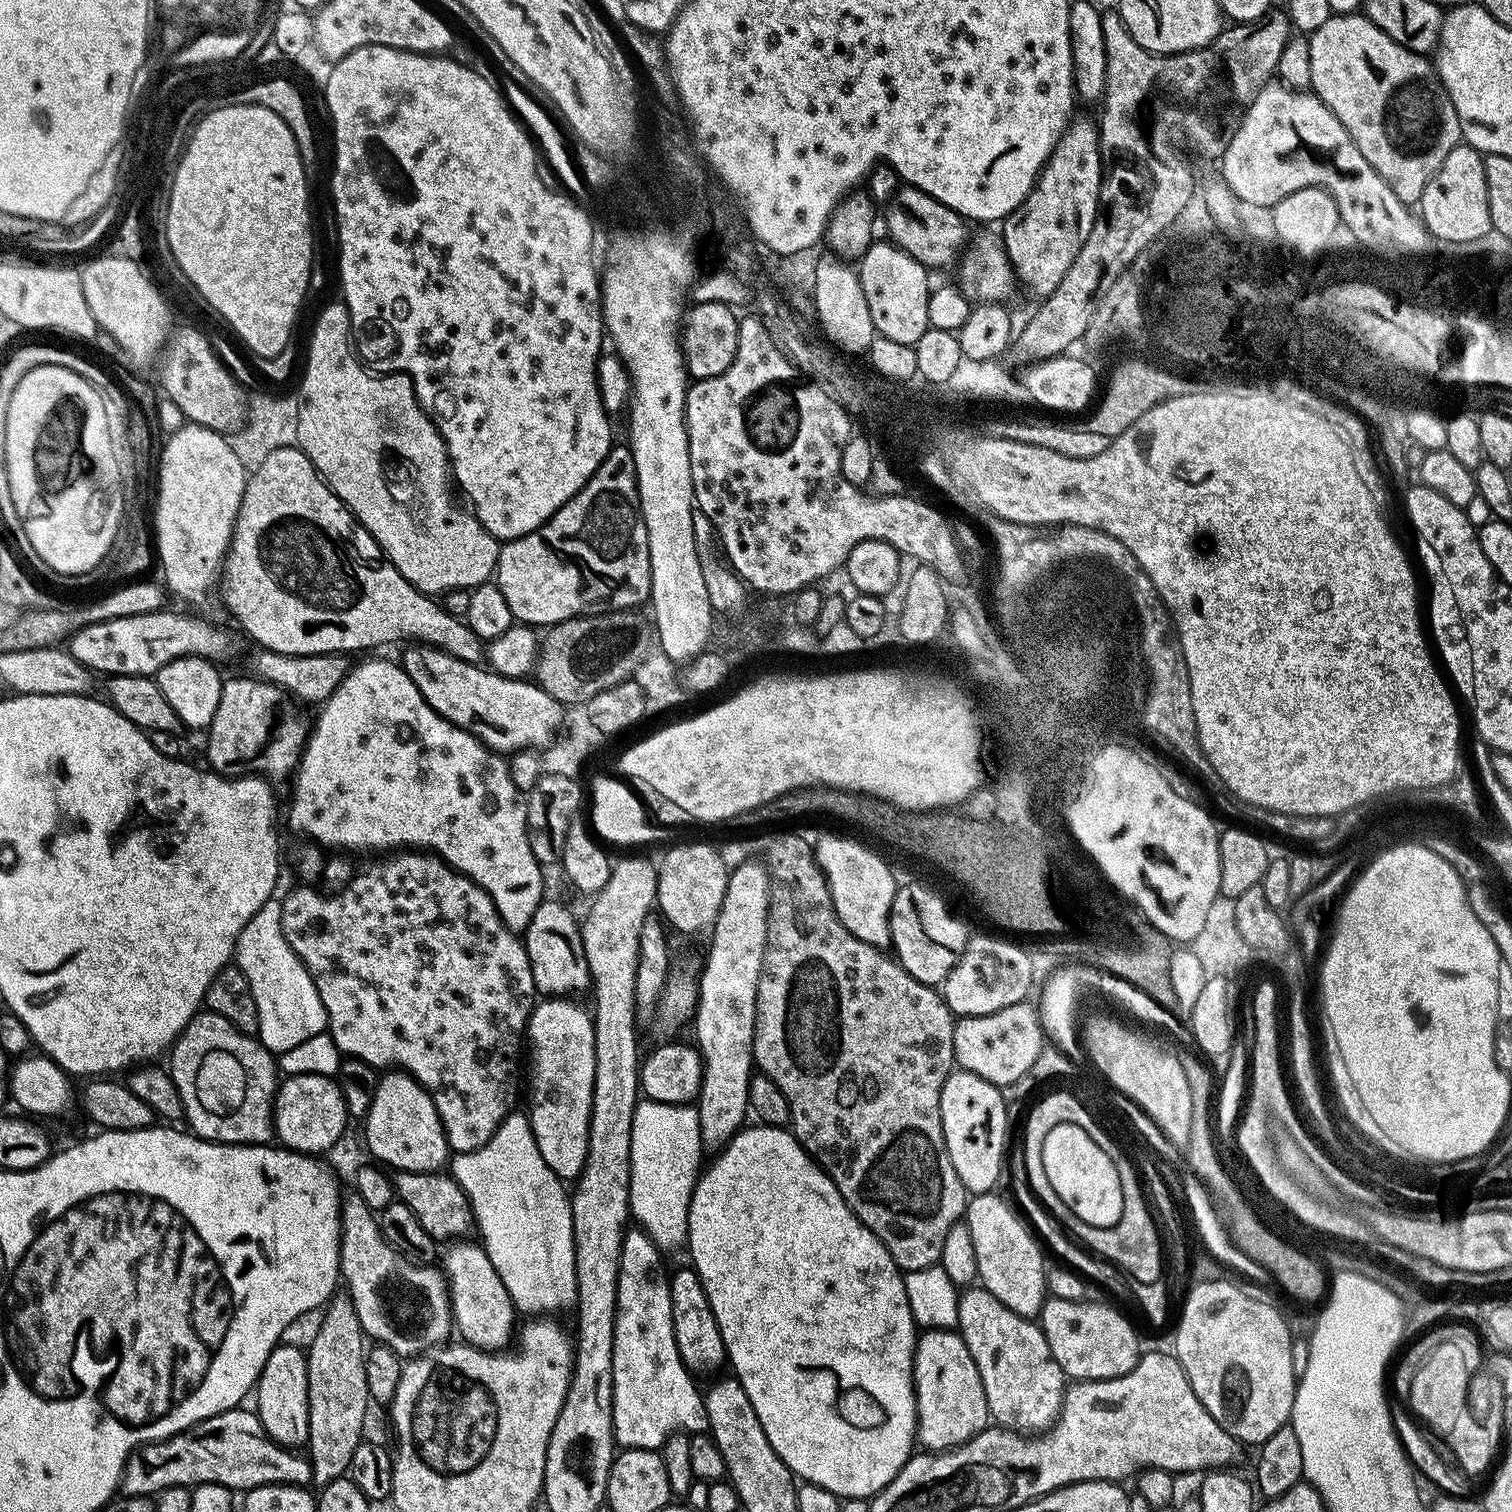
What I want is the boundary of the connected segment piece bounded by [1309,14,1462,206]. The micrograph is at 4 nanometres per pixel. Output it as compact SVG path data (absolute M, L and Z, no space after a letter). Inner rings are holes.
M1333 14L1323 26L1311 33L1309 48L1311 91L1337 116L1342 126L1346 126L1358 150L1362 150L1362 158L1374 166L1376 173L1388 183L1394 194L1398 194L1400 201L1409 206L1419 205L1428 179L1435 174L1446 154L1450 154L1450 150L1454 150L1462 140L1458 110L1454 110L1454 102L1450 102L1448 91L1440 83L1433 61L1427 55L1411 52L1394 42L1390 34L1384 34L1363 14ZM1388 124L1392 124L1393 138L1401 140L1404 145L1392 141Z

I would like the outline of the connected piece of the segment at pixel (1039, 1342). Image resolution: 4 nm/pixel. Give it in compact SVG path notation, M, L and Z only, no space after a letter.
M978 1284L960 1292L958 1318L956 1328L978 1366L991 1419L999 1427L1010 1428L1021 1434L1039 1434L1051 1428L1053 1421L1060 1415L1066 1391L1066 1377L1057 1360L1053 1358L1043 1329L1033 1319L1020 1317L1010 1308L1006 1308L992 1292Z

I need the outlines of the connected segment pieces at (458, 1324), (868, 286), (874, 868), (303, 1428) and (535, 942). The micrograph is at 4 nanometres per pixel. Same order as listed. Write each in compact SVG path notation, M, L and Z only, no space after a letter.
M456 1242L452 1249L449 1250L448 1253L444 1256L444 1264L442 1263L442 1271L448 1282L448 1295L452 1297L452 1318L454 1321L454 1328L457 1333L461 1332L463 1339L467 1341L467 1343L475 1344L478 1348L483 1348L485 1350L504 1350L509 1347L508 1339L513 1339L514 1336L514 1328L512 1332L512 1323L515 1322L516 1316L518 1317L517 1309L514 1307L512 1303L512 1299L510 1298L510 1294L506 1290L506 1286L502 1286L502 1278L498 1278L498 1270L494 1270L494 1266L490 1262L490 1258L484 1252L483 1247L479 1243L476 1244L460 1244L464 1242Z
M876 238L858 260L858 275L866 298L866 306L870 310L870 318L876 327L876 336L885 336L890 338L892 342L902 342L914 346L930 327L927 316L930 293L929 269L925 268L922 262L916 261L906 250L893 244L890 239Z
M824 836L815 841L814 851L820 869L828 879L832 901L840 920L862 942L877 946L887 945L892 939L892 903L896 898L898 880L892 877L888 864L876 852L848 836Z
M281 1342L273 1348L262 1374L256 1380L254 1397L256 1417L262 1422L266 1434L275 1444L300 1450L307 1445L310 1412L307 1410L307 1360L305 1349Z
M545 898L541 900L538 910L534 912L534 918L532 919L532 925L529 928L523 929L522 939L524 941L524 949L528 951L528 957L530 958L530 970L534 974L534 982L536 983L536 991L541 997L544 998L564 998L569 994L576 994L572 992L580 992L589 987L592 983L592 975L588 972L588 959L586 958L586 946L584 945L584 930L581 924L581 921L576 920L576 916L563 904L560 900L551 900L551 898Z

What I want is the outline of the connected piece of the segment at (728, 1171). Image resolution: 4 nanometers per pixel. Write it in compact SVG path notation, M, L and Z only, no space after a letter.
M745 1126L732 1135L732 1139L727 1141L719 1149L720 1152L712 1160L712 1165L705 1167L700 1175L696 1178L696 1184L692 1187L692 1201L690 1202L690 1210L688 1211L688 1242L686 1252L692 1255L690 1261L691 1267L695 1269L700 1277L702 1288L705 1290L706 1298L709 1299L711 1310L714 1312L714 1318L717 1319L718 1330L721 1331L722 1342L727 1352L727 1363L732 1363L735 1379L739 1380L742 1387L746 1390L746 1398L750 1398L750 1406L754 1406L754 1414L758 1414L758 1422L761 1423L762 1430L766 1432L769 1438L770 1446L774 1446L774 1450L782 1458L784 1465L791 1470L793 1477L799 1478L801 1481L817 1484L826 1490L830 1490L835 1496L844 1500L862 1499L868 1500L881 1492L896 1475L902 1470L902 1466L907 1462L909 1456L914 1452L914 1441L916 1440L916 1387L912 1385L912 1363L916 1357L916 1342L918 1339L918 1325L915 1318L912 1317L910 1310L910 1298L906 1298L906 1286L904 1285L904 1273L894 1262L894 1258L890 1258L890 1250L886 1250L886 1246L882 1246L882 1242L870 1230L866 1230L866 1226L862 1226L855 1214L850 1210L850 1206L846 1206L846 1202L842 1198L842 1194L838 1190L838 1186L834 1186L834 1182L829 1178L828 1173L809 1156L804 1145L792 1135L791 1131L785 1130L783 1127L767 1127L757 1126L751 1128Z

